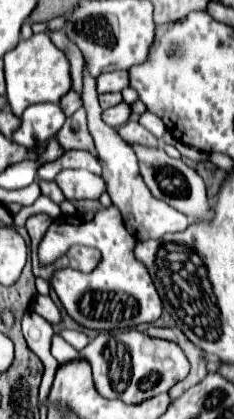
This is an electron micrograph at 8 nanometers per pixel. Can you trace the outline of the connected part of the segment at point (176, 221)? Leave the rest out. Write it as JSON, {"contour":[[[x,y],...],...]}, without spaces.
{"contour":[[[85,72],[83,76],[83,106],[87,110],[87,120],[89,120],[89,132],[95,140],[99,158],[103,160],[103,178],[107,182],[107,192],[113,200],[113,204],[119,208],[123,216],[125,228],[137,238],[137,240],[149,240],[149,238],[159,238],[169,232],[179,232],[189,226],[187,216],[181,212],[173,210],[169,204],[163,204],[163,200],[157,200],[151,196],[149,188],[145,186],[141,174],[139,174],[139,162],[135,158],[135,152],[125,144],[125,140],[117,134],[115,128],[107,126],[101,120],[101,106],[97,102],[97,90],[95,90],[95,78]]]}

